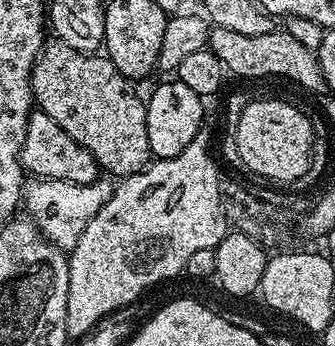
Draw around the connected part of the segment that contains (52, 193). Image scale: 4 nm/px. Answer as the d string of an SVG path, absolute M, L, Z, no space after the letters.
M37 180L32 183L34 186L24 191L23 206L28 217L37 225L41 235L54 243L60 250L73 250L83 228L87 228L89 218L103 208L111 193L110 183L98 180L91 186L80 186L70 182L60 182L59 180Z

